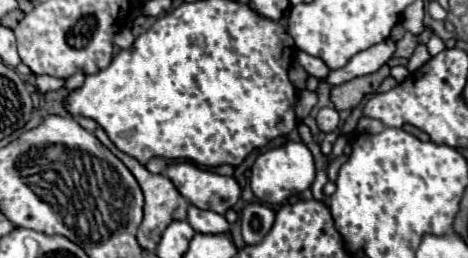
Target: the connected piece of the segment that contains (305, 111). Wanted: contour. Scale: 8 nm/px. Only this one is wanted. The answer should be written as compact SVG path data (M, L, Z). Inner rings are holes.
M302 90L300 96L298 96L298 106L296 106L296 116L302 120L310 114L312 106L316 104L316 94L310 92L310 90Z

